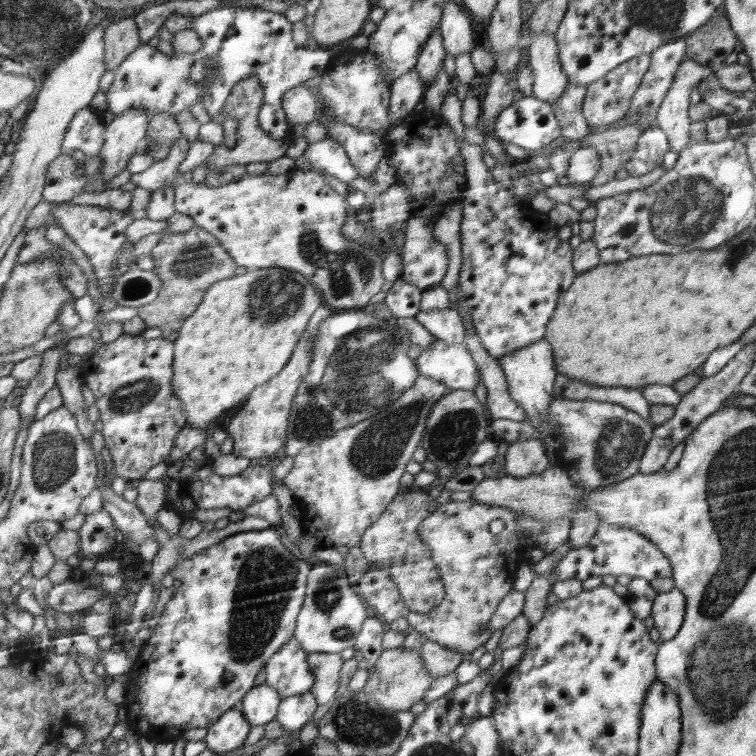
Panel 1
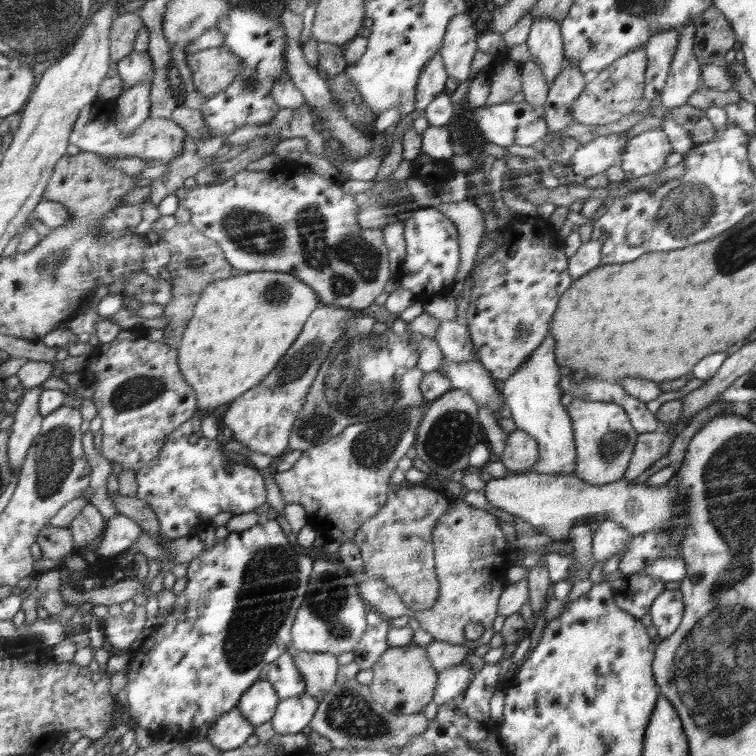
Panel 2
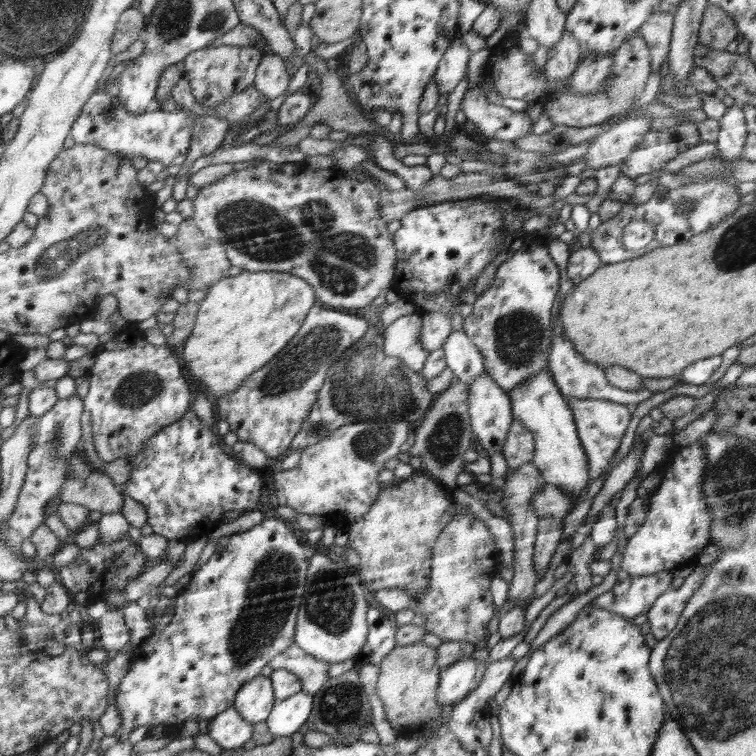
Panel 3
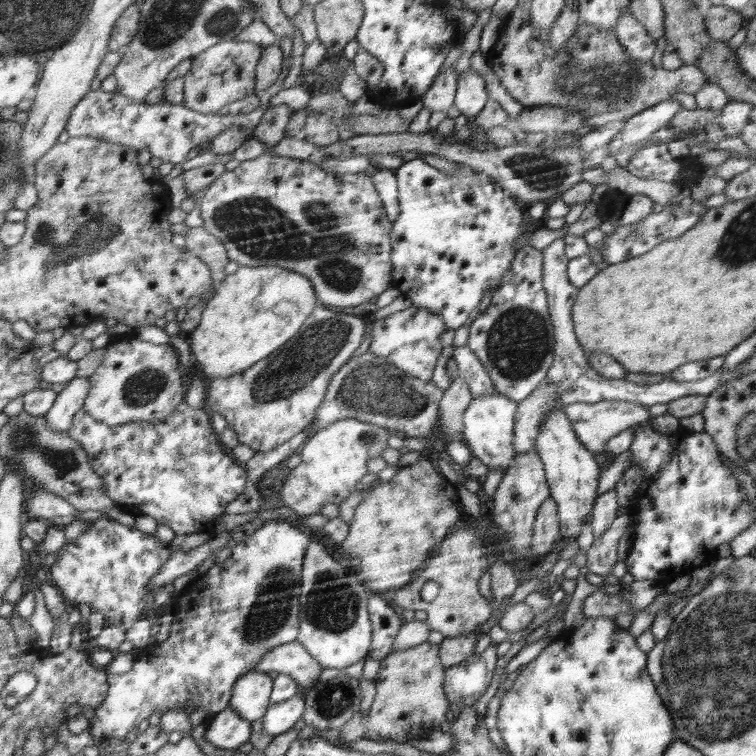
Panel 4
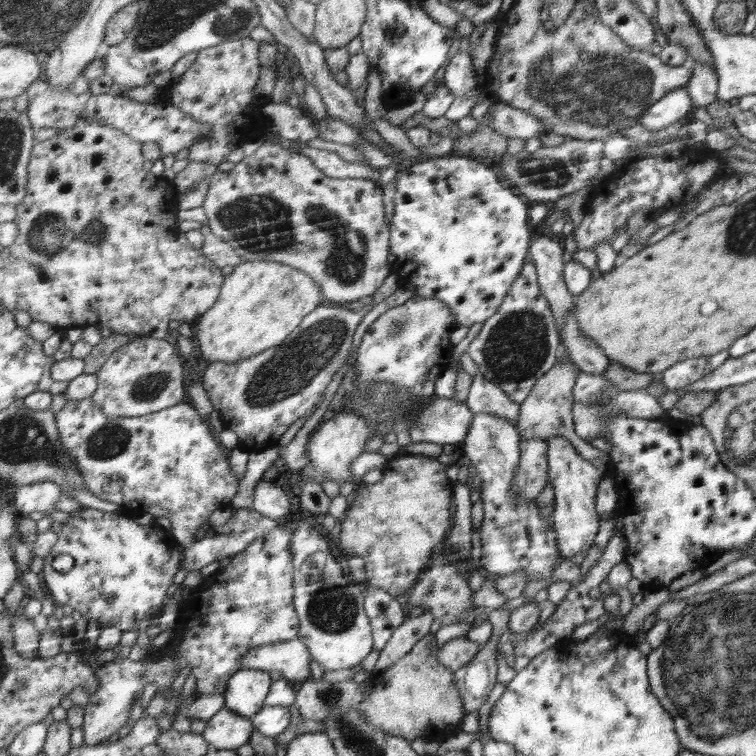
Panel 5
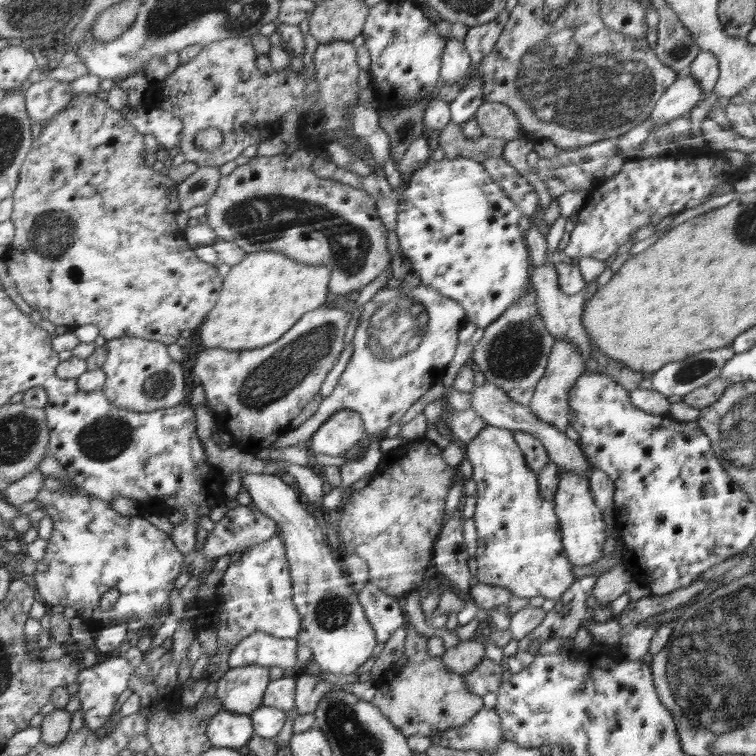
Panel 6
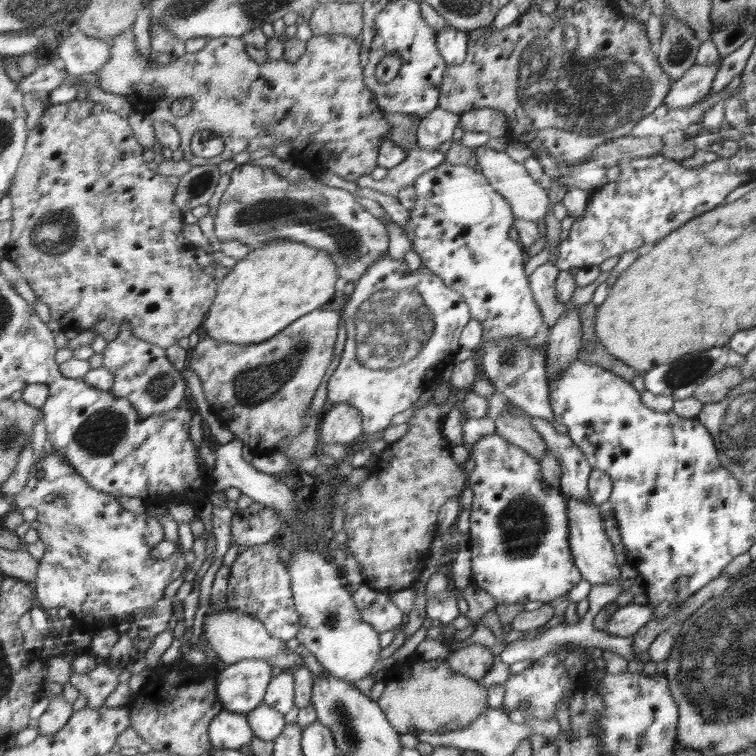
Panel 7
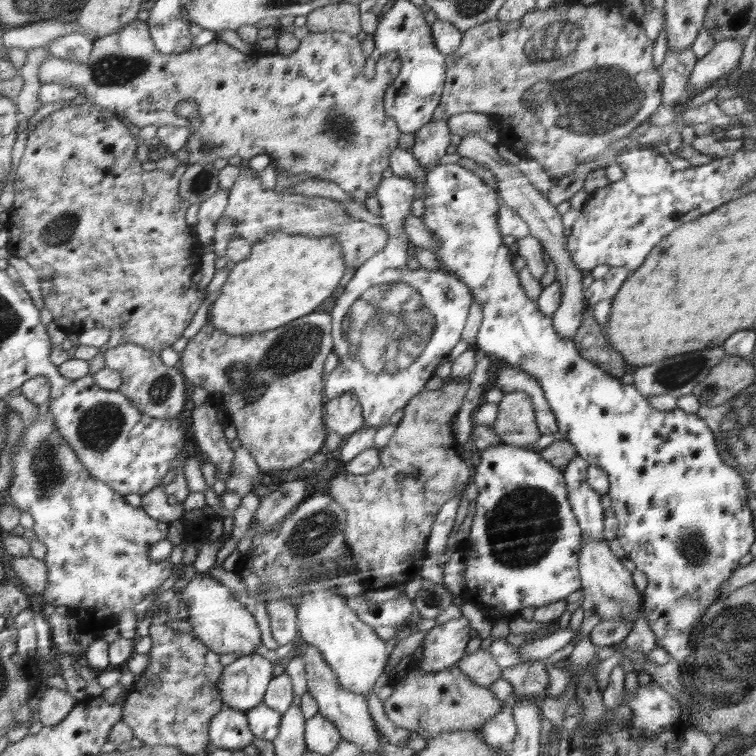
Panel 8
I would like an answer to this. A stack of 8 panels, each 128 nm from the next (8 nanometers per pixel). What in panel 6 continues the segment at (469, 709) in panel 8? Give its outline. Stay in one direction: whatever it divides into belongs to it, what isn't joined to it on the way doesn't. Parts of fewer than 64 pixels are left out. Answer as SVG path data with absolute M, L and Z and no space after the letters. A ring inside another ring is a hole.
M407 622L404 629L407 631L405 651L396 664L400 673L383 675L377 681L371 701L407 737L415 734L433 736L466 724L483 707L482 697L470 689L464 680L465 674L456 674L442 657L428 654L428 638L420 635L412 623Z

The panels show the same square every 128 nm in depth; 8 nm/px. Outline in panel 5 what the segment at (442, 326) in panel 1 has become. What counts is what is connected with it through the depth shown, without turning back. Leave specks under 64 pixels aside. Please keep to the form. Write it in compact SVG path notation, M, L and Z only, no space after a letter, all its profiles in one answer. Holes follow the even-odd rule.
M476 374L471 382L468 393L467 406L474 412L495 414L504 416L510 422L518 422L520 405L508 398L507 392L496 383L484 379L484 376Z

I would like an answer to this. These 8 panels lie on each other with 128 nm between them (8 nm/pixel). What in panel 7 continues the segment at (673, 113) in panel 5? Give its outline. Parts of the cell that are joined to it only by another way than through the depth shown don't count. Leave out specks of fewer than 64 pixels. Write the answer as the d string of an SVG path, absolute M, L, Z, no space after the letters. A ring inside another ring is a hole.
M719 63L691 66L675 84L671 85L671 91L664 103L671 109L683 109L701 102L711 93Z

